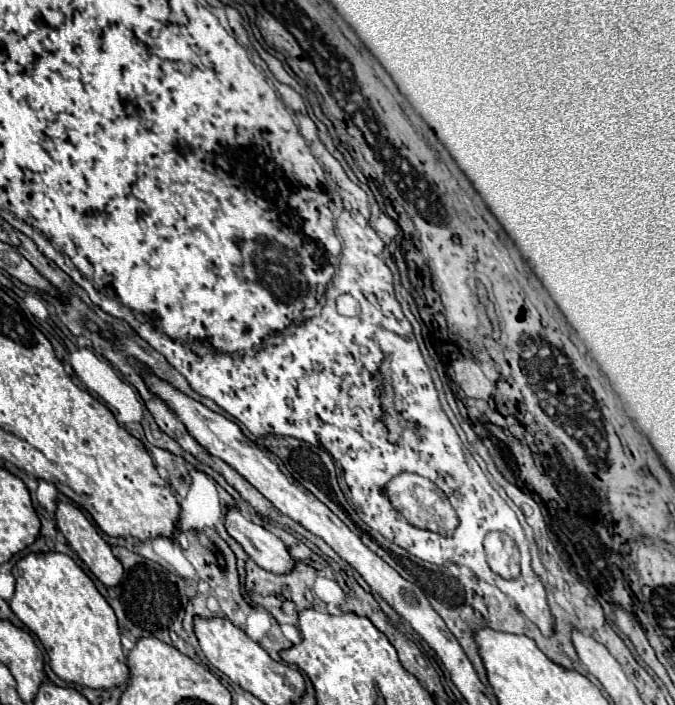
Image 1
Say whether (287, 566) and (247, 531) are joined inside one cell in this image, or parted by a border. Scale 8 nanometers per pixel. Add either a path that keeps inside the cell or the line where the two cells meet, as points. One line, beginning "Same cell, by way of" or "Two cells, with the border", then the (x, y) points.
Same cell, by way of (270, 542)

